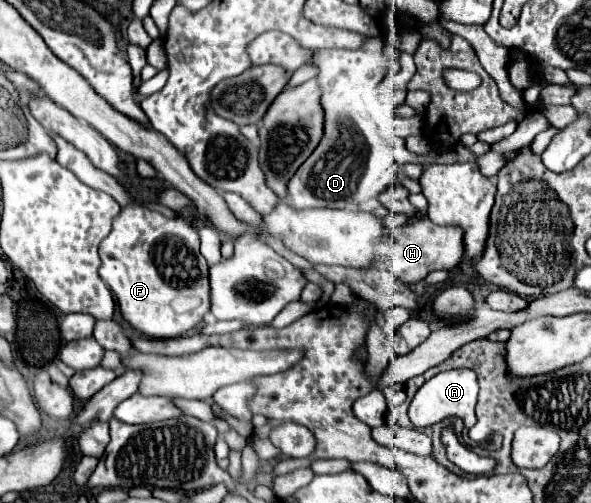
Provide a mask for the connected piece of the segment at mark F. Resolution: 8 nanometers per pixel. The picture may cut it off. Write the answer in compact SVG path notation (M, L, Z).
M135 198L113 218L109 236L99 244L99 276L115 294L123 318L149 338L177 338L195 328L209 310L209 266L199 252L197 228L185 218L167 218Z

